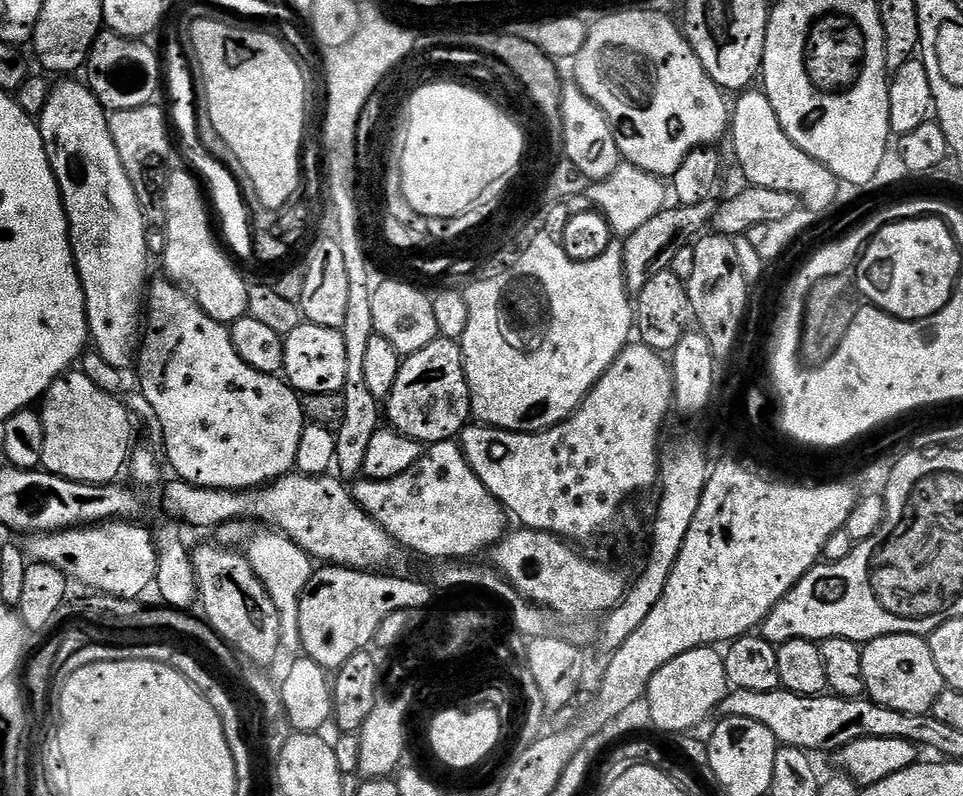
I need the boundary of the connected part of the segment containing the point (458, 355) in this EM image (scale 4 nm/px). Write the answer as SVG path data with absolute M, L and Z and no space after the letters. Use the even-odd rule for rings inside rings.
M437 338L434 342L430 342L430 346L426 346L422 350L418 350L417 352L411 353L407 357L408 360L405 362L401 368L397 367L395 369L396 381L393 382L392 391L389 393L386 399L386 405L388 405L388 418L386 414L386 420L389 420L391 427L402 433L404 436L409 436L410 439L419 442L424 446L431 446L433 444L441 444L444 440L450 440L456 437L459 437L461 433L463 433L466 425L469 423L470 417L472 415L472 406L471 406L471 394L468 389L467 384L467 376L464 373L464 358L463 358L463 350L461 345L457 343L454 339L452 340L444 340L445 338Z

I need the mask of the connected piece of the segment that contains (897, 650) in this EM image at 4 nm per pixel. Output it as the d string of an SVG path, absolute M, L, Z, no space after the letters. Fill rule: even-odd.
M894 634L869 640L863 645L860 657L863 691L873 704L906 714L931 713L934 702L945 691L944 679L934 662L932 645L923 636Z

